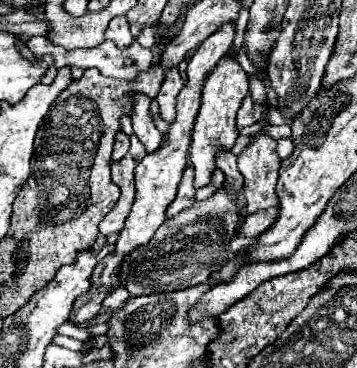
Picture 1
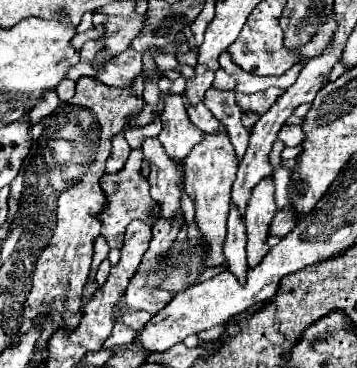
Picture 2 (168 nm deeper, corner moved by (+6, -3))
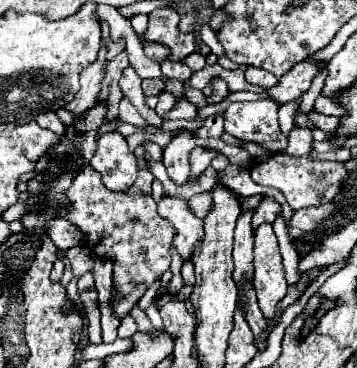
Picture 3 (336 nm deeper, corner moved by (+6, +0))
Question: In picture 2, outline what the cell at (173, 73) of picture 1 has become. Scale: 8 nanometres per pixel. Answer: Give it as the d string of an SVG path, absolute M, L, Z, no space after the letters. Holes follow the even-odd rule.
M169 95L165 99L165 111L161 115L161 121L163 131L157 139L161 141L163 149L173 161L183 161L189 155L189 151L199 141L203 141L203 131L189 121L181 95Z

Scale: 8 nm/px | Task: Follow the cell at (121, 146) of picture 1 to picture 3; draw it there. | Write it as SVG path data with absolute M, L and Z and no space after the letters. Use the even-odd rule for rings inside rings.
M107 132L99 138L91 168L101 174L109 190L127 190L135 182L137 162L121 132Z

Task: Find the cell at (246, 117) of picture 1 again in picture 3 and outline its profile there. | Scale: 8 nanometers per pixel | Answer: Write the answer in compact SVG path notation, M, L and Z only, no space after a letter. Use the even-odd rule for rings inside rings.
M303 60L303 62L295 64L287 74L283 74L279 78L279 82L273 88L269 88L265 94L275 102L285 104L309 90L311 80L317 74L317 70L319 70L319 64L311 64L311 62Z

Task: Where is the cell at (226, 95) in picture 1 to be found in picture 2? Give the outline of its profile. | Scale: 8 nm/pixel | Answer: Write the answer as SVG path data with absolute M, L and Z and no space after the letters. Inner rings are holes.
M221 125L217 135L205 135L205 141L201 141L183 163L185 163L185 191L195 203L195 221L203 245L207 249L205 267L221 267L221 265L227 267L227 259L223 255L223 243L227 237L227 215L231 207L229 193L237 173L237 159L225 127Z

